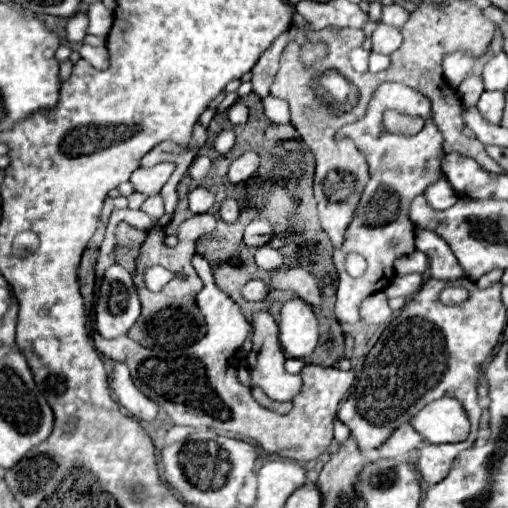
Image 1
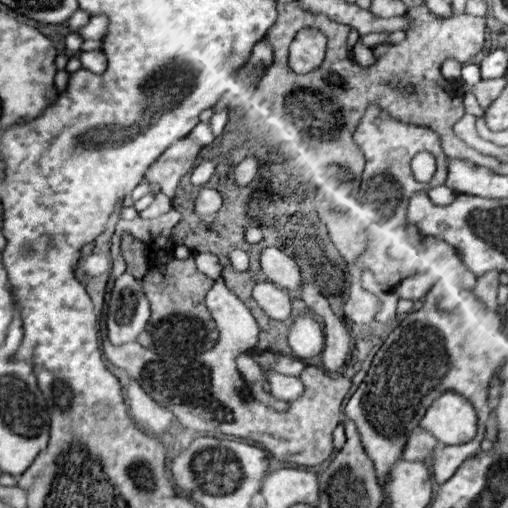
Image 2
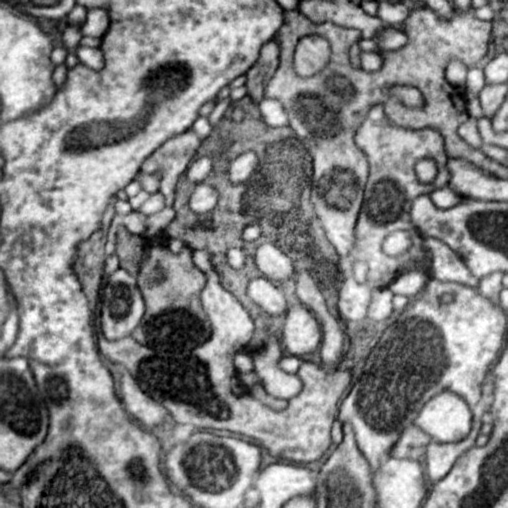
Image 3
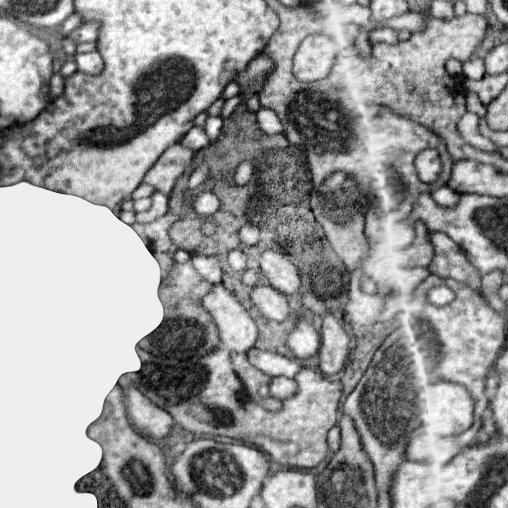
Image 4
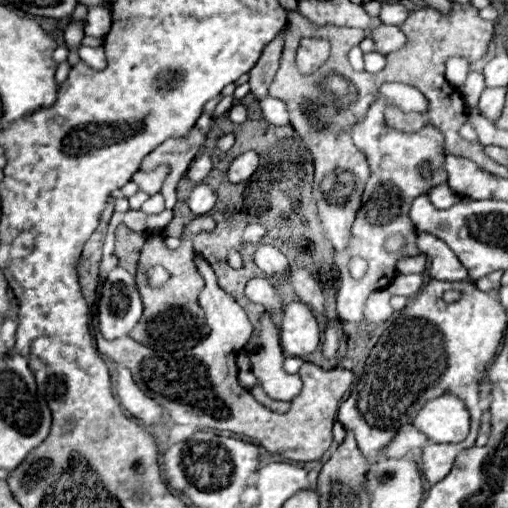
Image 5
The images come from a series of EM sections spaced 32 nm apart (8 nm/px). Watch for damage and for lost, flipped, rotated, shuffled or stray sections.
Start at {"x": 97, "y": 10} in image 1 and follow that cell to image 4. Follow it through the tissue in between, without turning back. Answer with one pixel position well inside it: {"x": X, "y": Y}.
{"x": 89, "y": 33}

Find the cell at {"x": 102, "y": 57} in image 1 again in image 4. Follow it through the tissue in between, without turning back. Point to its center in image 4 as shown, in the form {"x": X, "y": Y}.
{"x": 91, "y": 64}

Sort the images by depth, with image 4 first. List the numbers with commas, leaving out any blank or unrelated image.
4, 2, 3, 5, 1

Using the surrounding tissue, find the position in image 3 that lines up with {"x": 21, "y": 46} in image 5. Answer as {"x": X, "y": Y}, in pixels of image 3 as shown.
{"x": 21, "y": 46}

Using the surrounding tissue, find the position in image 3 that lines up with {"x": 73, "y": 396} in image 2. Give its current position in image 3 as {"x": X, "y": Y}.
{"x": 69, "y": 392}

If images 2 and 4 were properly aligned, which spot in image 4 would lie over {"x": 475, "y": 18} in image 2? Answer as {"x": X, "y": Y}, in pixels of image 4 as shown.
{"x": 478, "y": 16}

